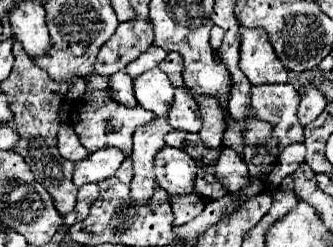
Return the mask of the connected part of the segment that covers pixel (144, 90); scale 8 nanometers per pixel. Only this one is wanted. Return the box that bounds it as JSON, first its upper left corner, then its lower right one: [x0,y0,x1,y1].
[134,69,174,115]

